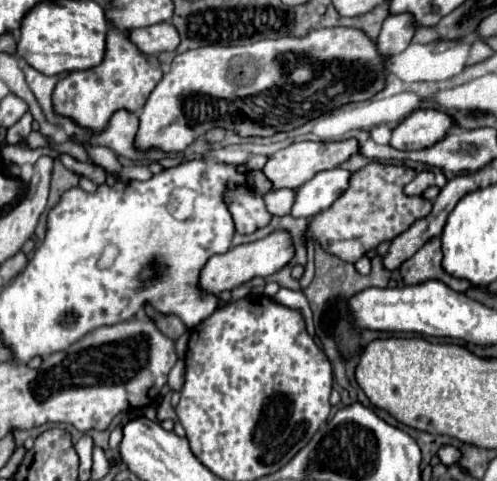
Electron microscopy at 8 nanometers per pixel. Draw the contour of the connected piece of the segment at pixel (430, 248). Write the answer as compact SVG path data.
M433 237L429 239L411 259L407 259L400 266L400 273L404 283L423 283L423 279L443 279L451 289L455 291L467 291L473 285L465 279L457 279L443 271L441 267L441 239Z

